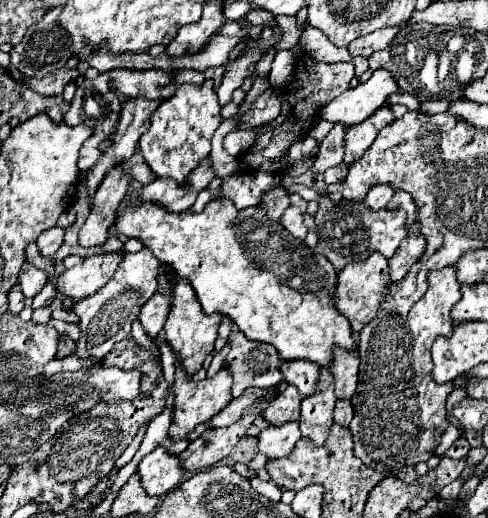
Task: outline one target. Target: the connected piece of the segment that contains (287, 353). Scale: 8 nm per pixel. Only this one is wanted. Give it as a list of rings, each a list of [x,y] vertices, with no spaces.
[[[213,198],[205,208],[203,212],[193,212],[193,210],[187,210],[187,212],[181,212],[181,214],[175,214],[175,212],[169,212],[169,210],[163,210],[163,206],[159,204],[153,204],[153,202],[143,202],[143,204],[125,204],[119,212],[117,212],[117,218],[115,218],[115,226],[119,230],[119,234],[125,234],[125,236],[131,236],[131,238],[139,238],[153,254],[155,258],[161,262],[161,264],[167,264],[167,266],[173,266],[175,274],[179,278],[187,278],[203,306],[203,312],[205,314],[223,314],[223,316],[229,316],[237,328],[249,338],[249,340],[257,340],[257,342],[267,342],[267,344],[273,344],[279,352],[279,356],[283,360],[309,360],[309,362],[315,362],[319,366],[329,366],[331,360],[333,360],[333,354],[331,354],[331,348],[337,344],[341,348],[347,348],[347,350],[353,350],[357,346],[357,342],[351,338],[351,326],[347,322],[347,318],[343,314],[339,314],[333,304],[331,304],[331,294],[335,290],[335,284],[337,284],[337,272],[333,268],[333,264],[323,256],[323,254],[315,254],[311,248],[307,248],[303,242],[295,240],[279,222],[273,222],[267,218],[265,214],[265,208],[259,204],[259,206],[249,206],[249,208],[243,208],[243,210],[237,210],[233,206],[233,200],[229,198]]]

